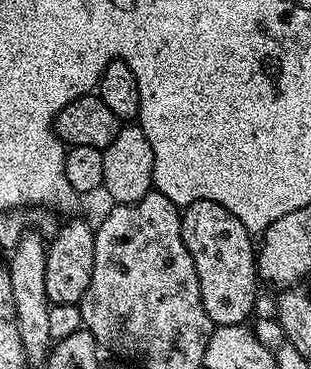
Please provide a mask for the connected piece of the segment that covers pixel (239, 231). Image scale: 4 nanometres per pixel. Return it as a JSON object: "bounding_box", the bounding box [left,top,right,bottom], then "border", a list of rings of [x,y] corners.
{"bounding_box":[181,200,259,326],"border":[[[196,200],[184,205],[181,212],[181,237],[195,262],[203,310],[207,310],[210,322],[215,326],[245,324],[257,304],[259,289],[255,240],[249,229],[219,202]]]}

